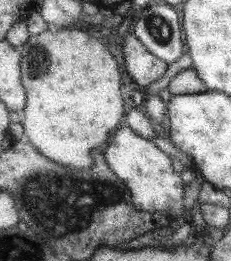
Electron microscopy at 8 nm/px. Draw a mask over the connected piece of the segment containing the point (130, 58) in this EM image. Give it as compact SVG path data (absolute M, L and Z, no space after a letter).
M128 35L124 38L121 52L125 70L137 87L148 86L163 76L165 61L153 56L135 36Z

